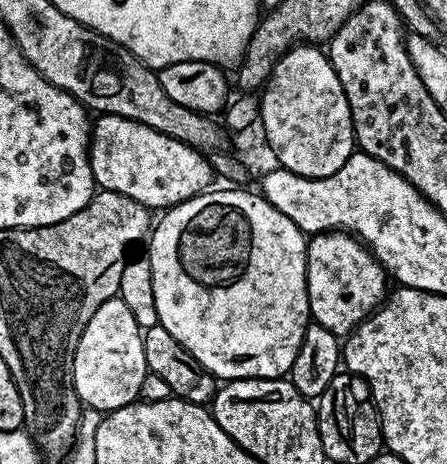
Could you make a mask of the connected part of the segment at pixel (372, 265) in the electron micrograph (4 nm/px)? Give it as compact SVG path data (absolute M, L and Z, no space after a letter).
M321 232L307 241L307 293L314 323L343 338L354 332L388 295L389 277L362 240L345 232Z

